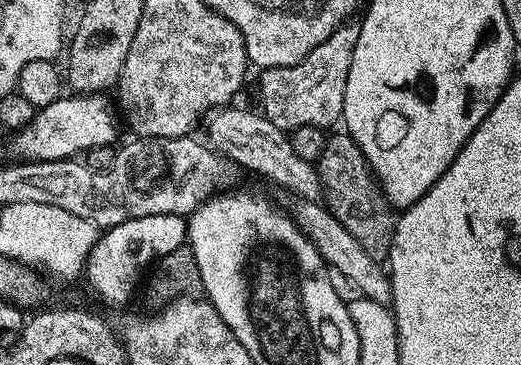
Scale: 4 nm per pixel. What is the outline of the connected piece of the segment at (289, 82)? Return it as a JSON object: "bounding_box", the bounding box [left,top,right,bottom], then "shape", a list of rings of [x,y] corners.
{"bounding_box":[258,24,358,132],"shape":[[[343,24],[336,28],[336,32],[332,32],[332,36],[328,36],[328,40],[324,40],[324,44],[312,48],[312,52],[308,52],[300,64],[262,70],[258,78],[258,94],[262,97],[261,113],[285,132],[302,130],[305,126],[315,126],[322,130],[325,126],[339,125],[344,108],[344,84],[348,84],[348,68],[352,68],[352,52],[356,48],[357,39],[358,26]]]}

